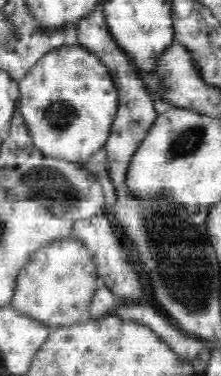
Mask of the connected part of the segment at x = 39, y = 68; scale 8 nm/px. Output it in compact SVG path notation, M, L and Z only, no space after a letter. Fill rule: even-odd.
M62 46L48 52L19 81L17 110L22 114L26 130L34 146L46 156L64 159L78 164L90 159L104 148L118 110L118 89L108 67L84 47Z

